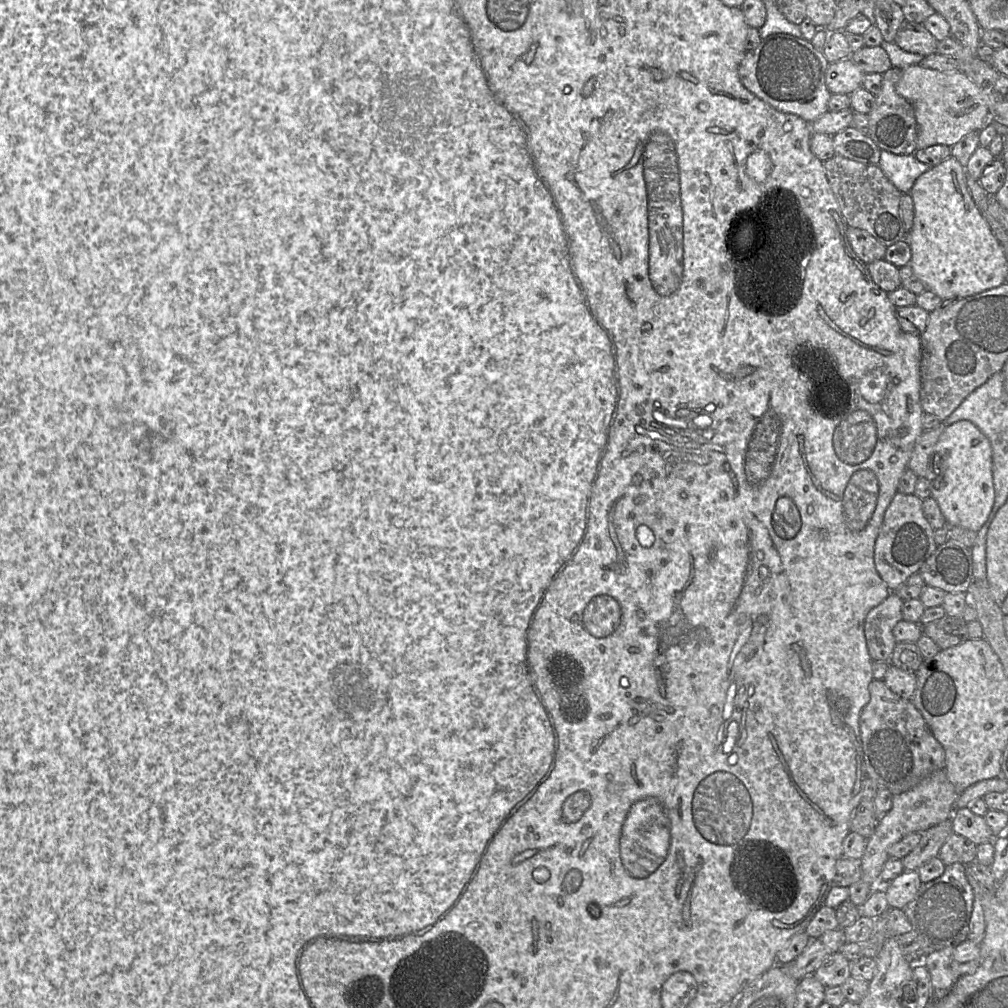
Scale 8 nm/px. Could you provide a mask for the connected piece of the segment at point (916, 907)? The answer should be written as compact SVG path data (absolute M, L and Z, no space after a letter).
M962 863L946 866L941 876L928 883L922 883L912 901L902 909L917 936L923 938L932 951L955 948L967 939L974 893L966 870L967 865Z

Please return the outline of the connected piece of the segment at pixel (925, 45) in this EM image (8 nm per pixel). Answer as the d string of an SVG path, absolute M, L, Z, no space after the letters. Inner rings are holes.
M905 18L894 37L894 44L900 49L923 57L936 54L936 43L922 24L907 22Z

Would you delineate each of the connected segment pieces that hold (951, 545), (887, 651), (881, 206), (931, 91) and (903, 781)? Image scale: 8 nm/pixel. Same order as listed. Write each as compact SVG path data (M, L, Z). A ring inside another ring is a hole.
M955 540L938 545L918 571L927 586L966 593L973 581L972 548Z
M894 592L866 616L864 633L868 652L875 662L890 662L896 646L895 625L903 619L903 600Z
M834 155L823 165L828 183L849 227L865 230L886 247L906 239L908 233L900 212L903 193L887 179L878 165L865 165L840 155Z
M911 65L903 68L896 92L913 107L917 123L917 149L932 145L952 147L961 138L982 130L991 121L987 98L963 72L945 72Z
M873 679L869 685L870 701L860 716L860 736L864 754L866 776L879 788L888 789L896 796L917 785L924 778L945 768L945 752L935 739L922 714L910 701L895 694L884 680Z

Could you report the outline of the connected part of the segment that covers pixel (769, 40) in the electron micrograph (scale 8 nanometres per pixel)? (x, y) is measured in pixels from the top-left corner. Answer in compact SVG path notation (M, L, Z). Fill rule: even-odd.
M778 33L761 38L755 49L746 52L739 65L738 74L742 84L755 96L780 112L795 114L811 123L828 111L828 102L832 95L825 83L828 65L823 53L810 41L791 34Z

